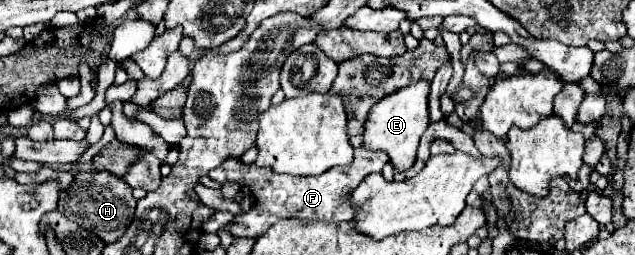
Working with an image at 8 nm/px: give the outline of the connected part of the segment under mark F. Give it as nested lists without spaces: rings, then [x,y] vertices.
[[[362,147],[356,149],[354,163],[350,167],[334,167],[332,171],[326,171],[320,177],[292,177],[292,175],[278,175],[270,171],[270,167],[256,167],[256,165],[244,165],[238,159],[226,159],[220,167],[210,171],[210,179],[218,183],[238,183],[240,187],[248,187],[256,205],[250,209],[250,213],[234,215],[230,223],[224,225],[224,229],[232,237],[252,237],[258,239],[270,229],[270,215],[278,219],[296,217],[302,221],[348,221],[354,215],[354,207],[350,207],[350,193],[360,185],[360,181],[376,171],[382,171],[388,157],[382,151],[366,151]]]

